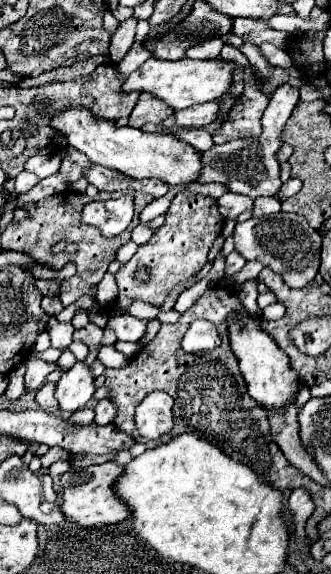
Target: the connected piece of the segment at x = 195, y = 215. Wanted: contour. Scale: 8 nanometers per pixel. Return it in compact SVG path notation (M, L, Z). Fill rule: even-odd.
M178 193L166 215L164 215L164 225L158 227L152 235L152 239L144 245L138 247L136 255L118 269L116 277L116 285L118 285L118 295L114 299L114 307L118 311L126 311L134 301L144 301L150 305L162 305L166 301L166 297L170 295L170 291L186 281L188 277L192 277L196 271L200 271L206 261L208 261L208 253L214 245L214 239L222 233L222 217L218 213L216 201L212 197L202 197L202 195L192 195L192 193ZM136 267L150 267L152 269L152 285L144 285L144 287L136 287L132 281L132 273Z

